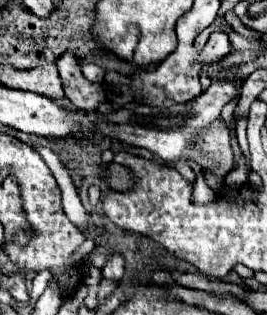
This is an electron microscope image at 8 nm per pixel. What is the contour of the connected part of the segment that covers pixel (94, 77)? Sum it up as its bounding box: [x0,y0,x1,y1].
[80,62,105,83]

